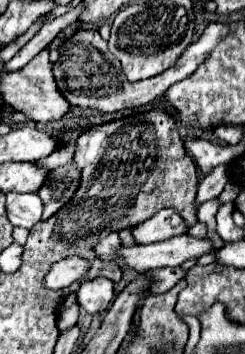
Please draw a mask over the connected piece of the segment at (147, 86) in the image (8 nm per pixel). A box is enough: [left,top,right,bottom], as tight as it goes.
[52,23,228,113]

